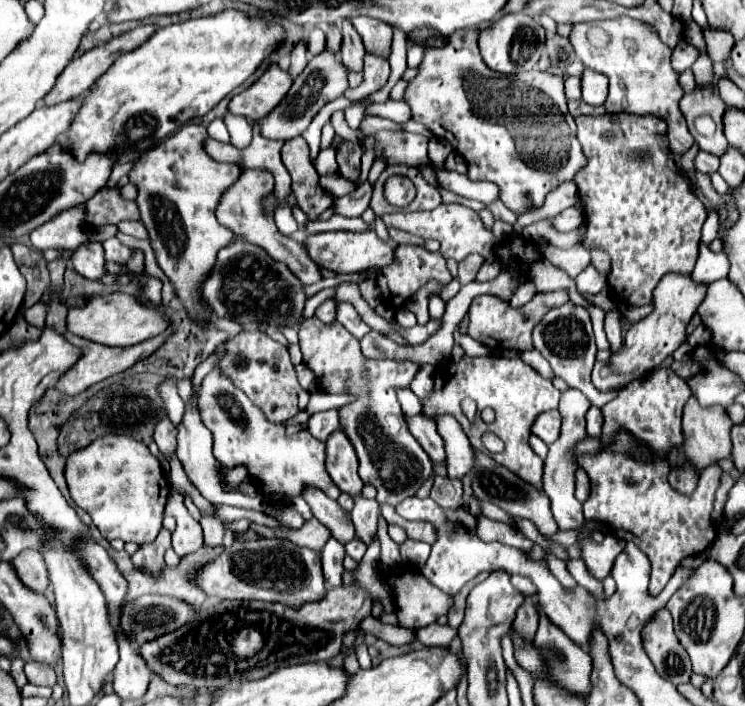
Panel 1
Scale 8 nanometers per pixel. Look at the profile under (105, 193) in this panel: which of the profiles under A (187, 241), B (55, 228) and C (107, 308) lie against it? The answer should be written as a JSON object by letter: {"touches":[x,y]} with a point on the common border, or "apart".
{"A":{"touches":[138,209]},"B":{"touches":[83,219]},"C":"apart"}

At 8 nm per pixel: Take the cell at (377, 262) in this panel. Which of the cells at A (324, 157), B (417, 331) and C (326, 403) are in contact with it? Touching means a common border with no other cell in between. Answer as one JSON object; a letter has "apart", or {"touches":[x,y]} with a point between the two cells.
{"A":"apart","B":"apart","C":"apart"}

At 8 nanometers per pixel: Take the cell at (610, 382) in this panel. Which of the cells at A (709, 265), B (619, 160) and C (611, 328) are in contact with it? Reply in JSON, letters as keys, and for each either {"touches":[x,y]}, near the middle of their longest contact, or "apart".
{"A":{"touches":[698,281]},"B":{"touches":[661,279]},"C":{"touches":[621,347]}}

